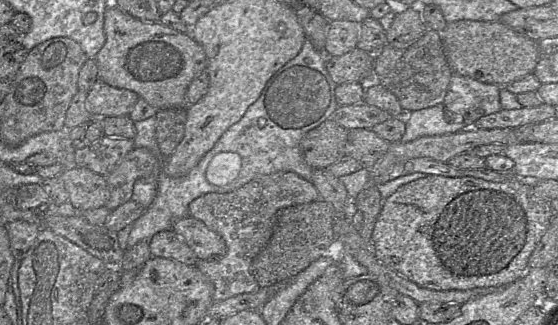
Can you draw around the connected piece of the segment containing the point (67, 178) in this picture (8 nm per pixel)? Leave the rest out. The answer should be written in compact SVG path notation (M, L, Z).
M76 166L65 169L59 174L59 177L68 192L69 201L79 212L106 205L110 191L107 181L102 175Z

